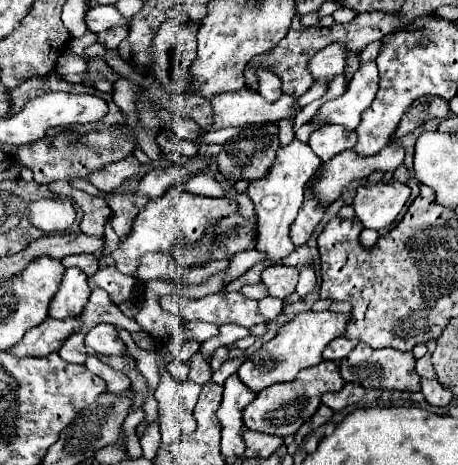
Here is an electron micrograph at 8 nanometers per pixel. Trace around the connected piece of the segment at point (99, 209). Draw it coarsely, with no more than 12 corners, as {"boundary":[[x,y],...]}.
{"boundary":[[51,182],[51,192],[71,198],[81,210],[81,230],[89,236],[103,236],[111,216],[101,196],[89,196],[69,186]]}

